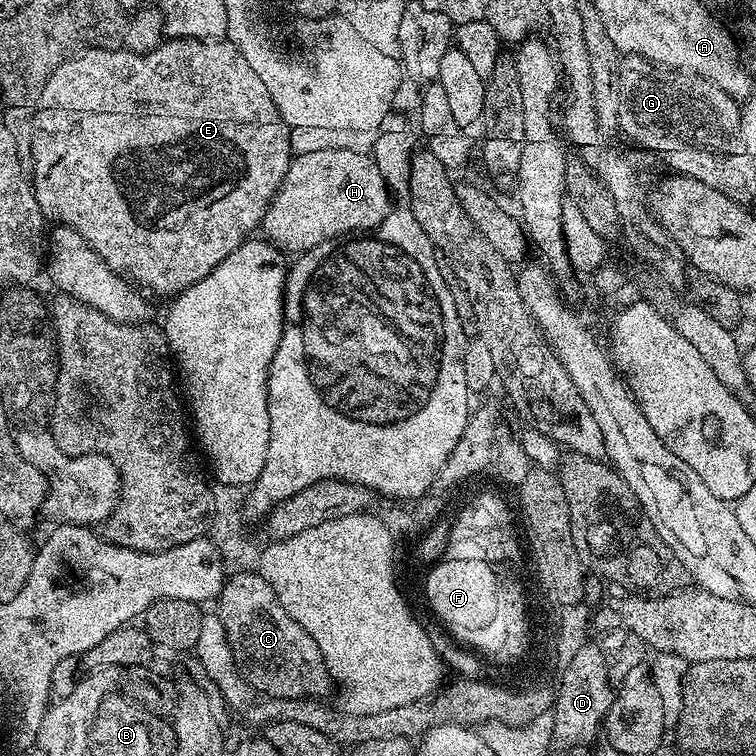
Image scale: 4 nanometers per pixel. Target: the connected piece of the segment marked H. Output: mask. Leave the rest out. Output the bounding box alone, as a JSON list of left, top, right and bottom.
[262,148,389,254]

